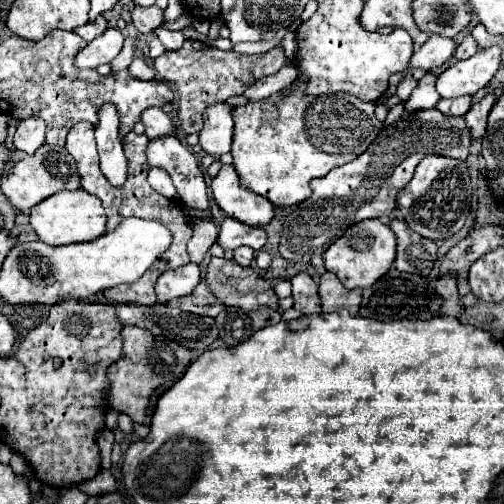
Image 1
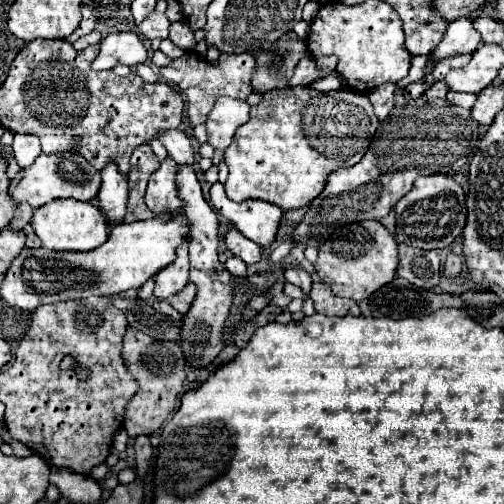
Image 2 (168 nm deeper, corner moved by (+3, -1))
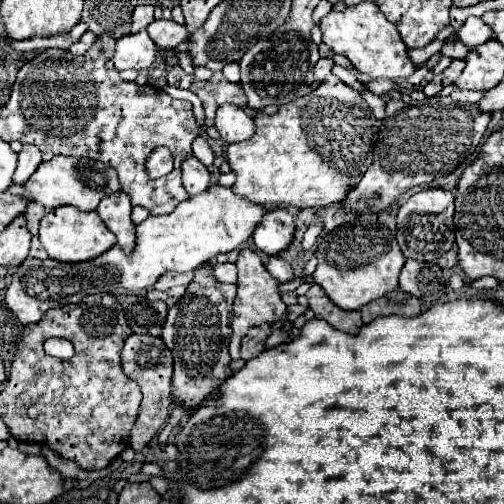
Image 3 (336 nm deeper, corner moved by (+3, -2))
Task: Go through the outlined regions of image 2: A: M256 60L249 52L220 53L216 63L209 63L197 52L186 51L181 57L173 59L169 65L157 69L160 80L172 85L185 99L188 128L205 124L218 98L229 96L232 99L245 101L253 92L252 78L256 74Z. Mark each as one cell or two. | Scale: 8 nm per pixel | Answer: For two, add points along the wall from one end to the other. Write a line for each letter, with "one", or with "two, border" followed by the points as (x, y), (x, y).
A: one

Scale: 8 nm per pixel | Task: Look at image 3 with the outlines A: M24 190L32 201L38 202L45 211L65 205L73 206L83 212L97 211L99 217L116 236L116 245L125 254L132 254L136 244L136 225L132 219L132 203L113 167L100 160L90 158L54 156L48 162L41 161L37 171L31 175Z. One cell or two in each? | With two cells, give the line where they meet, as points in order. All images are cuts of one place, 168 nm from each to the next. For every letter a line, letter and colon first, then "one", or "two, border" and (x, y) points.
A: two, border (121, 191), (107, 195), (98, 204), (96, 210)

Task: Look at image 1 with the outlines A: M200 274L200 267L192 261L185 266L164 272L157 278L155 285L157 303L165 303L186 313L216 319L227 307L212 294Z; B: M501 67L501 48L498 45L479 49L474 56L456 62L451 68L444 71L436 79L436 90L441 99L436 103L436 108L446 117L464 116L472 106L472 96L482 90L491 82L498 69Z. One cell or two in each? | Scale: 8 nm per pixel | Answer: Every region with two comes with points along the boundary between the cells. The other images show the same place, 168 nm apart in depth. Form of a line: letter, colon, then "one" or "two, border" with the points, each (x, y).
A: two, border (201, 279), (188, 295), (176, 297), (167, 303)
B: two, border (472, 95), (464, 94), (458, 97), (441, 98)

